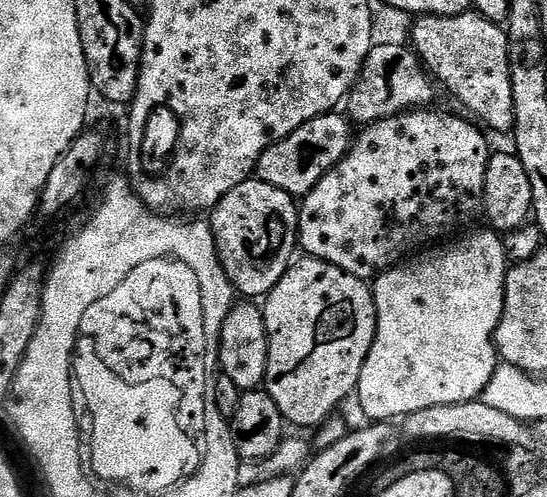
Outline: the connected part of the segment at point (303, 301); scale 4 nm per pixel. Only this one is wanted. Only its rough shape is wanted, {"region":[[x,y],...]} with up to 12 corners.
{"region":[[298,258],[264,298],[264,390],[302,430],[355,395],[378,325],[365,280]]}

